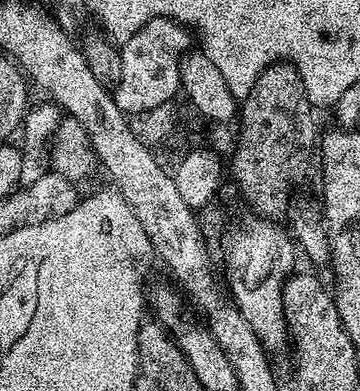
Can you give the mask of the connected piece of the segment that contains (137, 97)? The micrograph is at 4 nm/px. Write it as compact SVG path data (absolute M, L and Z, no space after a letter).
M158 16L145 22L145 26L124 39L121 44L123 76L113 88L113 95L120 110L132 114L153 110L162 103L174 101L181 92L179 59L187 55L192 44L192 33L167 16Z

